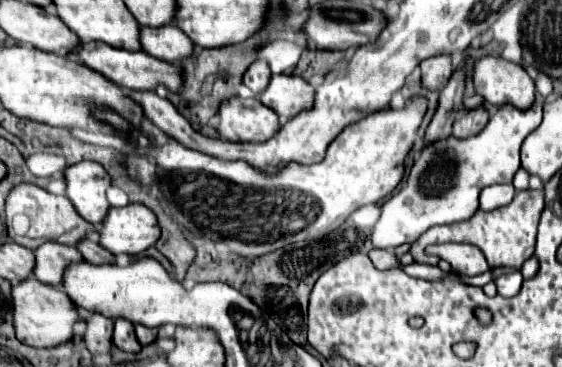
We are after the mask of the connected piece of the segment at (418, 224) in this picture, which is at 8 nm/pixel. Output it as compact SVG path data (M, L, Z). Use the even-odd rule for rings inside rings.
M536 92L536 100L528 110L504 104L498 108L484 130L470 138L448 136L432 144L424 144L414 158L404 188L382 204L380 220L372 230L374 248L392 250L400 244L414 242L432 226L454 224L472 218L478 210L480 190L492 184L510 184L520 168L520 146L530 132L542 124L544 98Z

